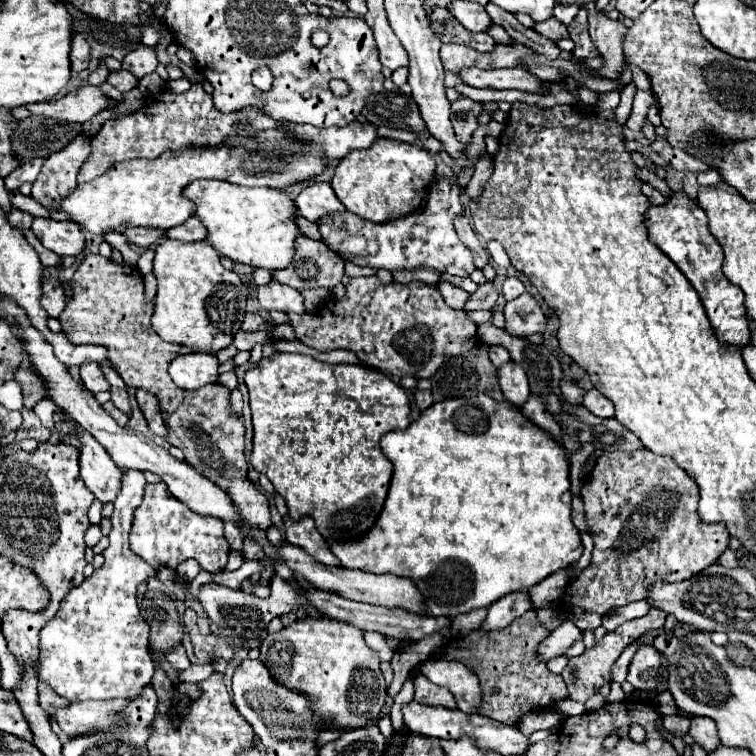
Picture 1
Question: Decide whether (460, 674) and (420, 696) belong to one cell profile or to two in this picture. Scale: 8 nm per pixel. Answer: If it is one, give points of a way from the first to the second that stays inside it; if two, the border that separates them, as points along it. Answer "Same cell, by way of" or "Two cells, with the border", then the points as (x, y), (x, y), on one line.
Two cells, with the border (420, 674), (425, 675), (432, 683), (448, 689), (456, 700), (457, 708)

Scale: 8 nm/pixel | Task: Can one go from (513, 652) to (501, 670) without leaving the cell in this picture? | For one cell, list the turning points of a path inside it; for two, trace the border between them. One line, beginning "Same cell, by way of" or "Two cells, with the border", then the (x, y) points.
Same cell, by way of (500, 669)

